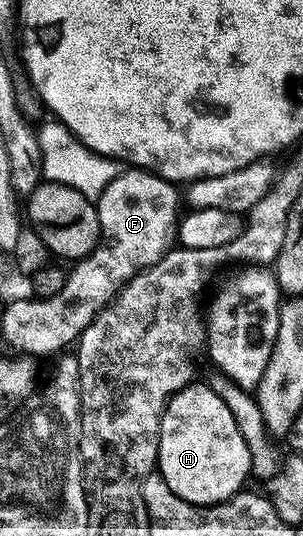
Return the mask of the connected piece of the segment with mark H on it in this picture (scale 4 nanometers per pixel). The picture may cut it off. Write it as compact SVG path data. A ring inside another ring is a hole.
M190 384L174 394L165 405L161 417L161 435L156 469L167 480L167 488L183 500L195 506L214 506L216 502L226 502L234 494L242 493L245 477L250 477L249 452L239 427L231 416L231 408L211 392L207 384Z

